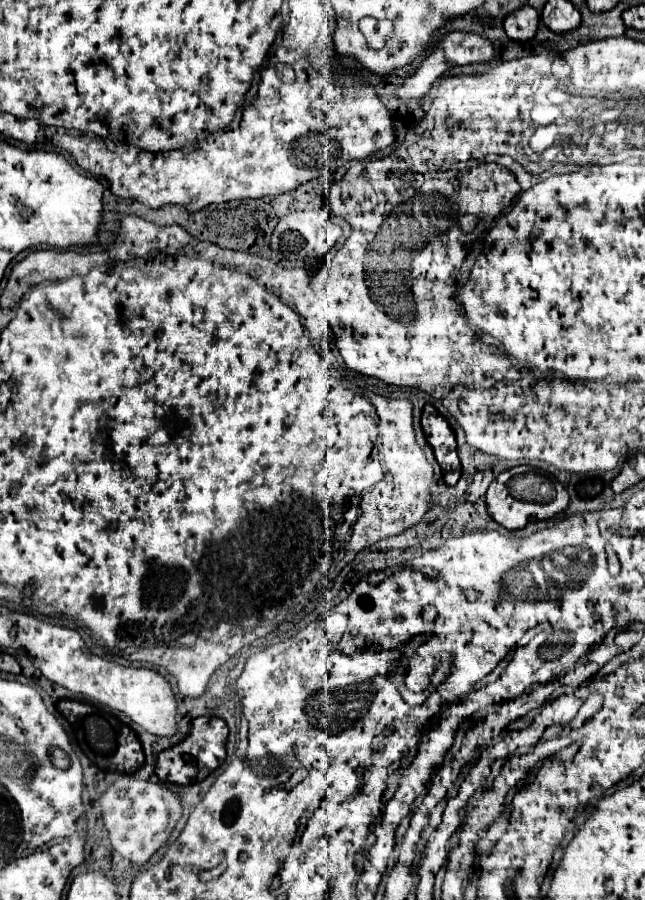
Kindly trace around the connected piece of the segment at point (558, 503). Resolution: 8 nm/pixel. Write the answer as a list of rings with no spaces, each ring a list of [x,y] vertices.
[[[516,466],[500,476],[494,478],[486,492],[486,506],[488,514],[504,528],[508,530],[518,530],[524,528],[530,522],[542,522],[550,520],[556,514],[564,512],[570,504],[570,496],[566,488],[556,480],[554,474],[544,472],[534,466]]]

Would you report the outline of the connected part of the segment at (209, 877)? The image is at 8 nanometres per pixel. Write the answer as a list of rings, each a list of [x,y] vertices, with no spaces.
[[[216,864],[216,868],[204,868],[204,872],[200,872],[200,880],[204,880],[204,884],[212,884],[212,880],[220,880],[220,876],[224,876],[226,864]]]

